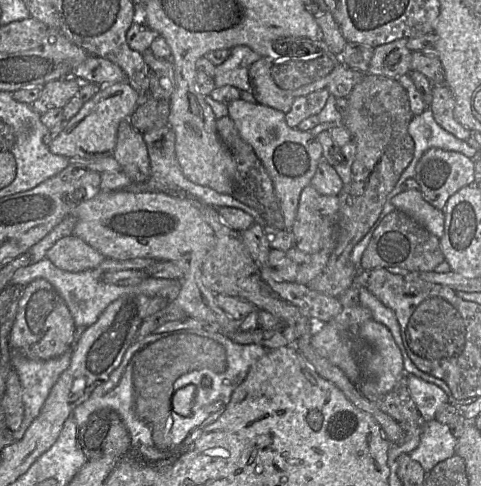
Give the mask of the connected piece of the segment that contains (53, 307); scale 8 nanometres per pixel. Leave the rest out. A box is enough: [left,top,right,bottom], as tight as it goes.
[8,279,76,360]

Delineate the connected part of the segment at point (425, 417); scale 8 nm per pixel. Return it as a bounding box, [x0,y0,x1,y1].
[407,374,448,422]

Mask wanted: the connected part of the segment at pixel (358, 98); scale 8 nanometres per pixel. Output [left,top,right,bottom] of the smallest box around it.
[307,73,415,298]

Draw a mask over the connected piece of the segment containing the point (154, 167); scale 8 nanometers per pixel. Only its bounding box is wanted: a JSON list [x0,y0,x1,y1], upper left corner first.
[121,129,267,228]

